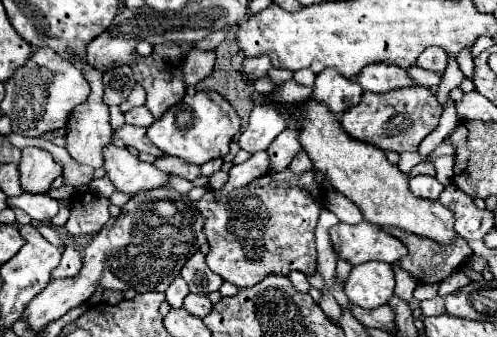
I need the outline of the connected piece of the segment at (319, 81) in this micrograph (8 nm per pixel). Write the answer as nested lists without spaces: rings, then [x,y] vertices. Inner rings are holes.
[[[327,68],[317,74],[311,100],[323,102],[331,110],[331,114],[339,116],[351,106],[357,106],[361,94],[363,90],[359,90],[359,84],[355,80],[347,80],[343,74],[335,72],[333,68]]]

